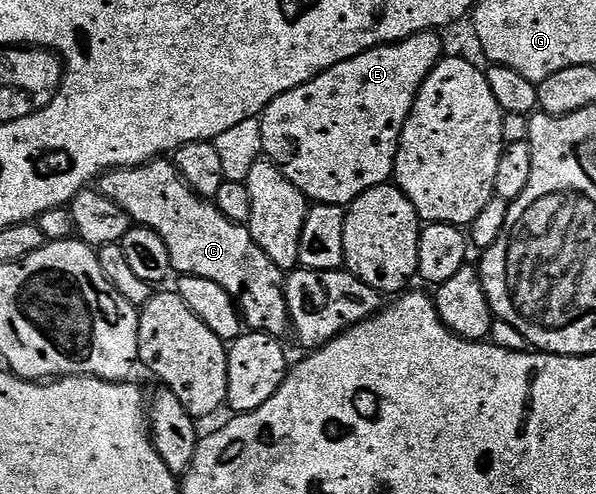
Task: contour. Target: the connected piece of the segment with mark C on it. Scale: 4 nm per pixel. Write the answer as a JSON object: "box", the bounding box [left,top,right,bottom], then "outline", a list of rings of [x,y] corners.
{"box":[98,160,290,339],"outline":[[[153,160],[145,162],[142,166],[126,166],[118,170],[109,170],[107,174],[101,174],[98,179],[98,189],[100,193],[105,194],[110,200],[114,200],[114,204],[118,204],[118,208],[122,208],[132,218],[133,223],[138,226],[144,226],[148,230],[152,230],[158,236],[162,236],[162,240],[166,244],[166,252],[170,252],[170,260],[172,261],[172,269],[177,275],[183,276],[193,274],[202,280],[214,280],[214,284],[218,284],[222,288],[226,288],[226,292],[236,302],[240,311],[241,319],[246,323],[249,331],[257,334],[269,334],[275,338],[283,339],[284,333],[289,333],[290,319],[288,316],[288,305],[286,304],[286,296],[284,295],[284,283],[286,281],[285,271],[278,268],[278,264],[274,264],[274,260],[270,260],[270,256],[266,256],[266,252],[262,252],[262,248],[258,248],[258,244],[254,240],[254,236],[248,230],[247,226],[239,226],[237,222],[226,220],[226,216],[222,216],[222,212],[211,201],[205,200],[200,195],[193,192],[184,181],[179,170],[168,160]]]}

